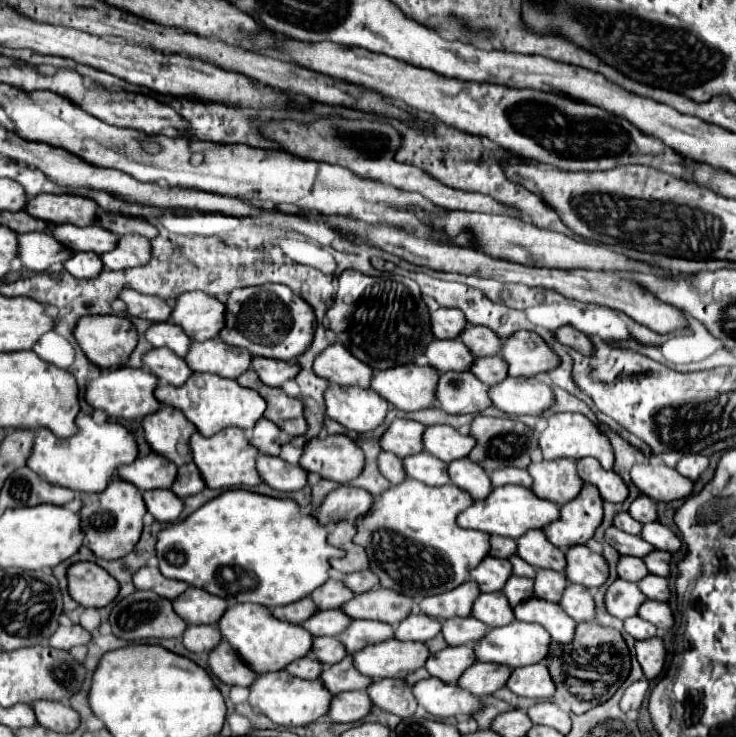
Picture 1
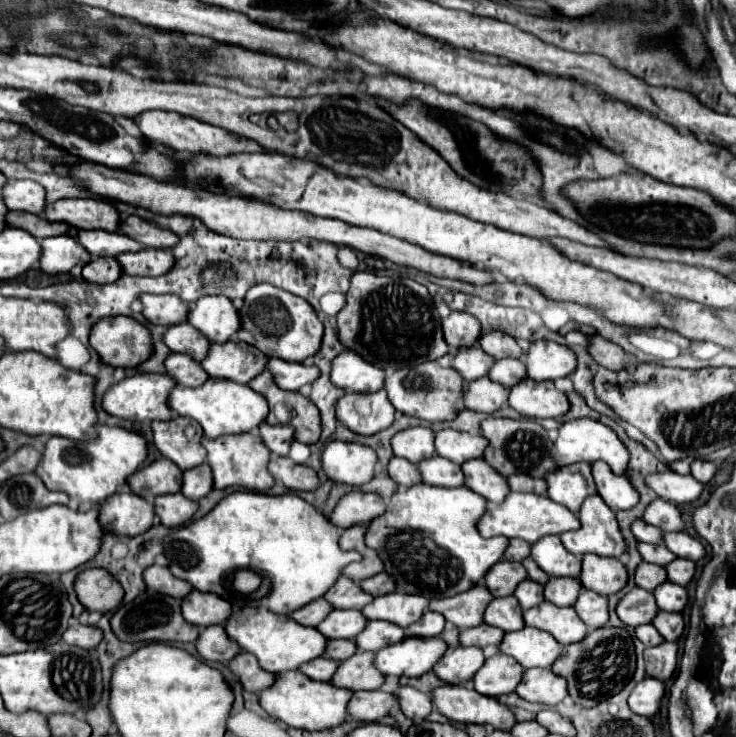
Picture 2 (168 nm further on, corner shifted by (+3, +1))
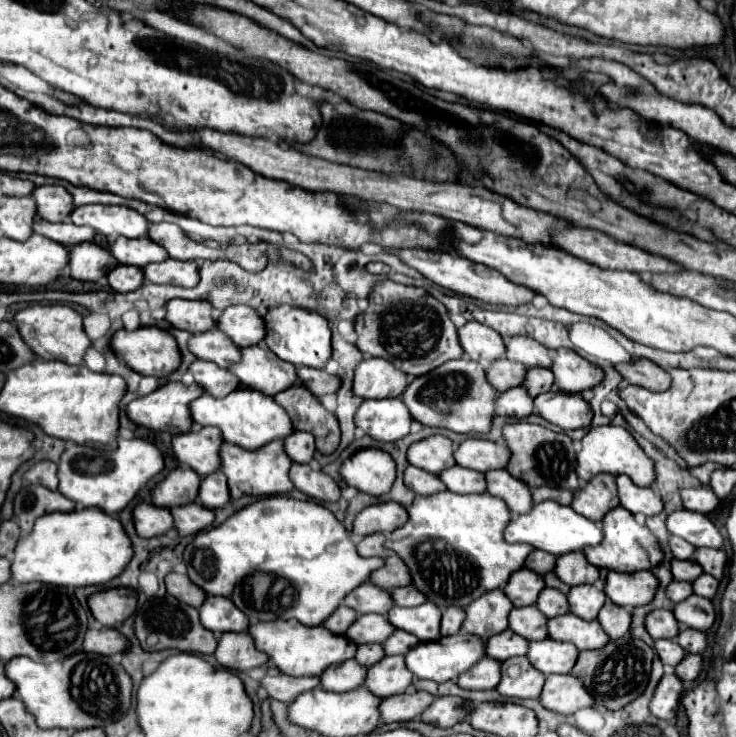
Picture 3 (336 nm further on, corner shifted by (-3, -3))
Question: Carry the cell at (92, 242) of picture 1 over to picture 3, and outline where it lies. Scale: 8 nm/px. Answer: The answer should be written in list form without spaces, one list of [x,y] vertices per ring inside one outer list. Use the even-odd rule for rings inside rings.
[[[147,236],[141,238],[117,238],[109,242],[109,252],[119,264],[135,264],[135,266],[145,266],[147,262],[159,262],[167,258],[167,252],[153,242]]]

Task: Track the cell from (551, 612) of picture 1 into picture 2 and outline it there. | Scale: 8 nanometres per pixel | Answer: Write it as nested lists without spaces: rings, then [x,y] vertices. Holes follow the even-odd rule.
[[[543,602],[535,608],[525,610],[523,618],[527,626],[553,634],[555,640],[563,646],[581,642],[581,638],[585,638],[585,634],[589,632],[585,622],[581,622],[573,608],[559,608],[551,602]]]

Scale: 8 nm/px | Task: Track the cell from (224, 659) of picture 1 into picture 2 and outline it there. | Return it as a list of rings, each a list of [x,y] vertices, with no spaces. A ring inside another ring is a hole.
[[[243,652],[237,658],[233,658],[229,662],[229,668],[233,670],[233,674],[239,676],[239,680],[247,692],[261,692],[261,690],[273,686],[275,678],[277,678],[277,674],[261,670],[257,658],[249,652]]]

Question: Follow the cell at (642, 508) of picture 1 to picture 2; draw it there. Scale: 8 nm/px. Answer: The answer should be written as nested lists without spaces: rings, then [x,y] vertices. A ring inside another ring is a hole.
[[[655,500],[645,510],[643,520],[651,526],[659,526],[663,532],[685,532],[685,522],[679,508],[667,500]]]

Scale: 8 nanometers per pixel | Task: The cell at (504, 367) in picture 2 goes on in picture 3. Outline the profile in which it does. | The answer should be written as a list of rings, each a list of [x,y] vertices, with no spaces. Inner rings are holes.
[[[529,368],[525,378],[523,378],[523,384],[521,384],[531,396],[535,394],[543,394],[547,390],[551,390],[553,386],[553,374],[549,368]]]

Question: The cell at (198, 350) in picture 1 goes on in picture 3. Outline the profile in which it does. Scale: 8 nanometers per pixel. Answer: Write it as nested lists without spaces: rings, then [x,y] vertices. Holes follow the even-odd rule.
[[[247,346],[241,350],[241,360],[227,368],[241,386],[253,388],[261,394],[275,396],[279,390],[293,386],[297,380],[295,366],[283,362],[271,354],[271,350],[261,346]]]

